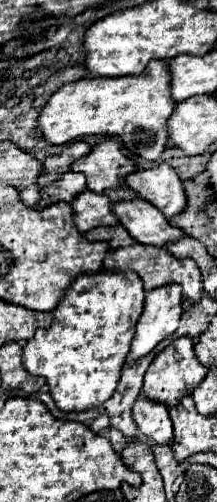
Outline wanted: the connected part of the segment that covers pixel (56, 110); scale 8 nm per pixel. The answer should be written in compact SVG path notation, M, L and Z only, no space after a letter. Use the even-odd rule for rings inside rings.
M155 59L147 65L147 69L141 75L117 77L117 79L91 77L91 79L79 79L63 85L43 107L39 115L39 127L43 129L43 139L53 145L63 145L83 135L119 135L125 147L137 149L139 157L157 161L169 141L169 131L165 123L169 119L169 113L173 113L175 105L177 101L169 97L169 69L165 67L165 61Z

